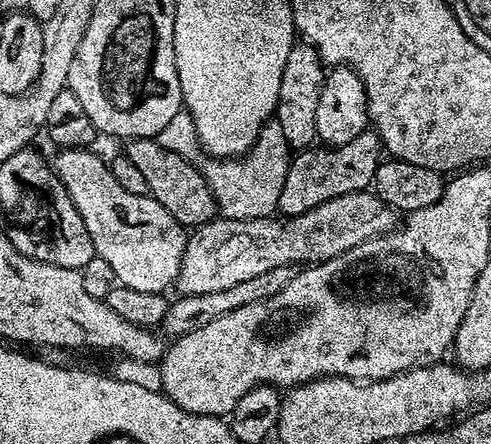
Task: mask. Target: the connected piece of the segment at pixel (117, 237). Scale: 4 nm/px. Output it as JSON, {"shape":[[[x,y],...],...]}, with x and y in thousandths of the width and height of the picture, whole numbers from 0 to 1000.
{"shape":[[[136,333],[114,345],[116,354],[106,354],[104,376],[116,392],[116,408],[132,421],[132,428],[145,455],[153,459],[153,473],[161,473],[161,491],[169,491],[169,509],[177,509],[177,527],[185,527],[185,545],[193,554],[198,574],[210,579],[226,608],[234,608],[234,626],[238,637],[251,644],[267,644],[267,653],[308,653],[310,658],[336,658],[354,646],[360,619],[365,617],[365,599],[373,590],[373,563],[377,561],[377,543],[381,538],[381,516],[377,507],[367,505],[356,491],[348,491],[348,482],[340,482],[340,473],[332,473],[332,464],[324,464],[324,455],[314,441],[285,441],[283,437],[265,437],[261,428],[251,428],[251,419],[242,419],[242,410],[234,410],[234,392],[228,376],[220,367],[214,369],[202,354],[181,333]]]}

